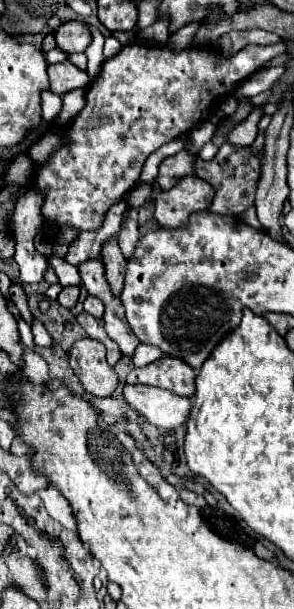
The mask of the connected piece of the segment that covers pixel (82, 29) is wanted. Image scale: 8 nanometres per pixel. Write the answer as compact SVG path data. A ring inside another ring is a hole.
M68 21L62 23L56 31L54 31L58 49L62 49L64 53L82 53L90 41L92 41L92 33L90 29L82 23L82 21Z

